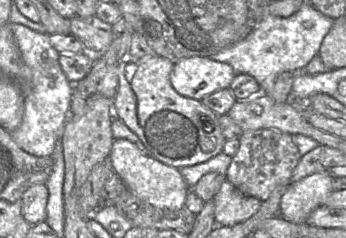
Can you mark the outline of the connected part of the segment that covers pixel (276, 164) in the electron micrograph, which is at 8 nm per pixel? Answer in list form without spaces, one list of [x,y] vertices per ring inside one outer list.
[[[258,129],[243,132],[239,149],[232,157],[226,177],[242,193],[261,202],[267,200],[279,186],[285,185],[297,167],[301,154],[292,135],[276,129]]]

